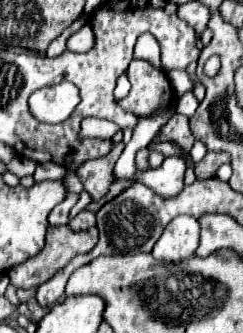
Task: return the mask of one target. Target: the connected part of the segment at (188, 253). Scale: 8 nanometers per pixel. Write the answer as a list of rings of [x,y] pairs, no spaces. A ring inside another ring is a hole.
[[[178,215],[170,221],[162,237],[152,249],[152,255],[162,261],[180,261],[192,257],[198,247],[200,225],[190,215]]]

